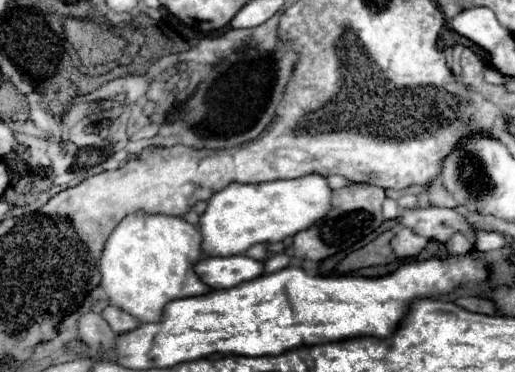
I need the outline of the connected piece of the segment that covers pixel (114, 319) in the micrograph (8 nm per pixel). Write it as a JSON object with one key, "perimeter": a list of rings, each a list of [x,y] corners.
{"perimeter":[[[109,305],[105,311],[103,311],[103,319],[111,325],[111,329],[115,333],[121,333],[121,331],[133,331],[133,327],[139,327],[137,319],[131,317],[129,313],[125,313],[123,309],[115,307],[115,305]]]}

